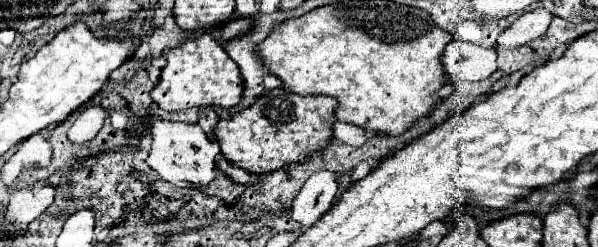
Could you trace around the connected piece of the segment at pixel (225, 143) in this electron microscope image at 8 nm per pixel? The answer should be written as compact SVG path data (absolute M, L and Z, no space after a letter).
M274 89L270 93L264 93L252 107L240 111L240 113L234 113L226 121L220 121L214 129L214 135L216 135L216 141L220 143L222 155L228 161L232 161L234 165L238 165L240 169L244 169L248 173L256 173L256 175L272 173L282 167L294 165L294 163L304 163L308 155L324 149L324 145L328 145L328 141L332 139L332 125L336 121L336 117L334 117L336 105L338 105L338 101L332 97L324 97L324 95L304 97L304 95L290 93L286 89Z

